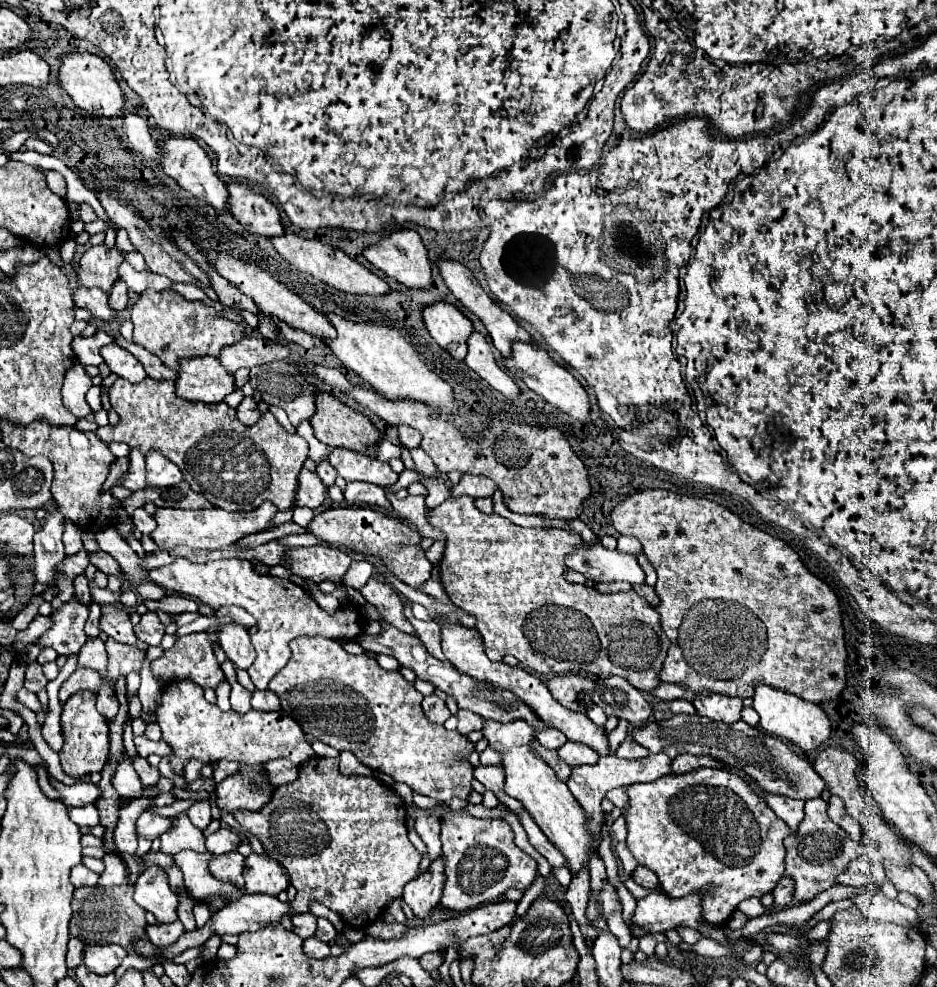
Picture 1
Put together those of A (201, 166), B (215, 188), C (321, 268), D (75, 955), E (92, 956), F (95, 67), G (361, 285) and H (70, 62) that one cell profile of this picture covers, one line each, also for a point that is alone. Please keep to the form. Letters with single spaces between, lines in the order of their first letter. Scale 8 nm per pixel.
A B
C G
D
E
F H

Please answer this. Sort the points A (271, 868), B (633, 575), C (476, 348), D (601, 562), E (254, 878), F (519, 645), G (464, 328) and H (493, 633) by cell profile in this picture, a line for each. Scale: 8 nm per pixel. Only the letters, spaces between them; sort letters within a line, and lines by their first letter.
A E
B D
C
F H
G

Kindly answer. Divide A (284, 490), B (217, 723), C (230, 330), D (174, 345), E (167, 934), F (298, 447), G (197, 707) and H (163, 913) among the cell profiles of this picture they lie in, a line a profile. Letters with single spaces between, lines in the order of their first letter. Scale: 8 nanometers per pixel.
A F
B G
C D
E
H

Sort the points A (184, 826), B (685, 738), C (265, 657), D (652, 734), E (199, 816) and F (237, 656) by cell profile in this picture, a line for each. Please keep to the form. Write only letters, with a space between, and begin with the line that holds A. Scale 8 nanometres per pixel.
A
B D
C
E
F

